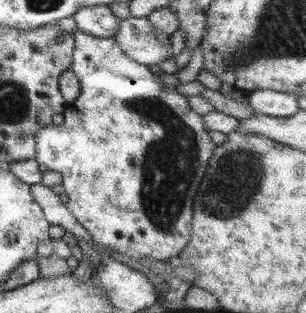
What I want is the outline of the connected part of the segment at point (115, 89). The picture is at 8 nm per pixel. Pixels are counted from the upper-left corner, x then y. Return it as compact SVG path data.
M76 29L74 32L75 47L73 52L71 71L78 77L81 84L81 91L78 98L73 103L69 103L62 112L62 124L44 126L36 132L36 156L34 160L40 165L44 164L48 171L58 172L63 174L62 186L66 189L68 195L67 208L70 213L76 218L76 221L85 228L92 236L92 239L97 243L93 245L96 253L83 254L83 258L79 263L78 268L74 271L78 282L86 282L90 278L94 267L104 259L111 259L111 252L102 252L98 249L105 248L110 251L116 251L120 254L122 260L130 268L134 270L146 271L150 261L174 260L178 258L181 251L187 246L192 233L192 216L193 216L193 200L196 197L198 188L206 173L210 157L213 155L216 144L212 140L206 126L204 126L204 118L198 112L194 112L190 108L188 97L180 94L176 87L168 86L161 82L157 74L151 72L148 66L140 64L132 60L130 56L126 56L120 46L115 42L114 38L106 38L101 40Z

